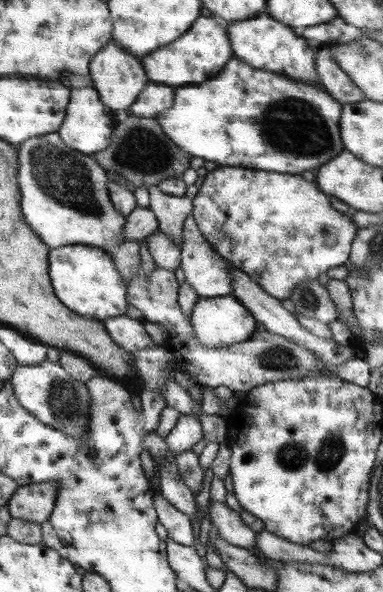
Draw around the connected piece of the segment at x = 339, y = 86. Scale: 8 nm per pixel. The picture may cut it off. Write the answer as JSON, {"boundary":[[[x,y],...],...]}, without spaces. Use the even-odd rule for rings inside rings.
{"boundary":[[[328,48],[319,49],[316,53],[316,71],[319,72],[318,81],[339,103],[348,104],[365,99],[364,93],[332,59]]]}

